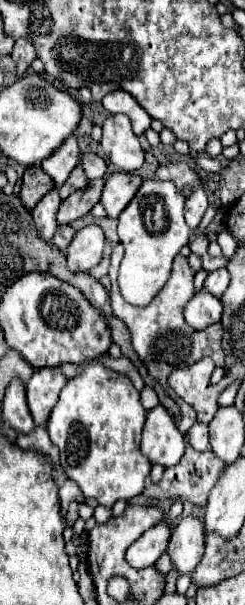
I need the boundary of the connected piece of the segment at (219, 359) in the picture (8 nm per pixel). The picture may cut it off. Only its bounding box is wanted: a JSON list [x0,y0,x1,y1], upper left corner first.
[109,244,227,432]

